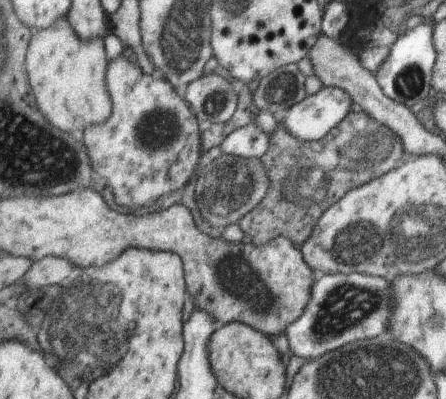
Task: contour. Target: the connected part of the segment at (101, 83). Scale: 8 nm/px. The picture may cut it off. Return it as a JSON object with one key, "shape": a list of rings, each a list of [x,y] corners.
{"shape":[[[62,17],[50,29],[33,31],[27,62],[42,113],[54,125],[82,139],[90,127],[112,117],[115,102],[107,83],[110,62],[106,38],[86,41],[78,35],[69,17]]]}

